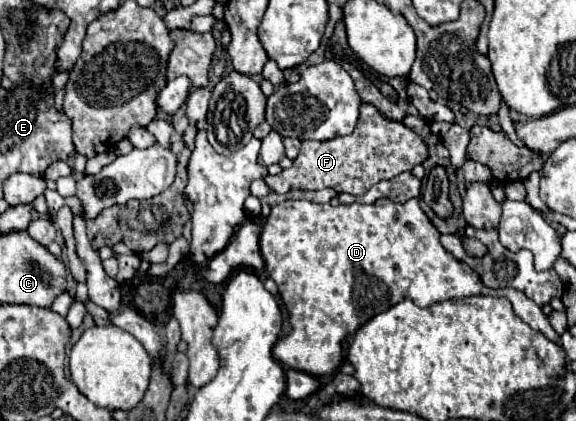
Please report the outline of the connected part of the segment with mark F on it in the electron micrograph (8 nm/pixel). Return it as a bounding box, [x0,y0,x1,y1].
[267,104,427,194]

